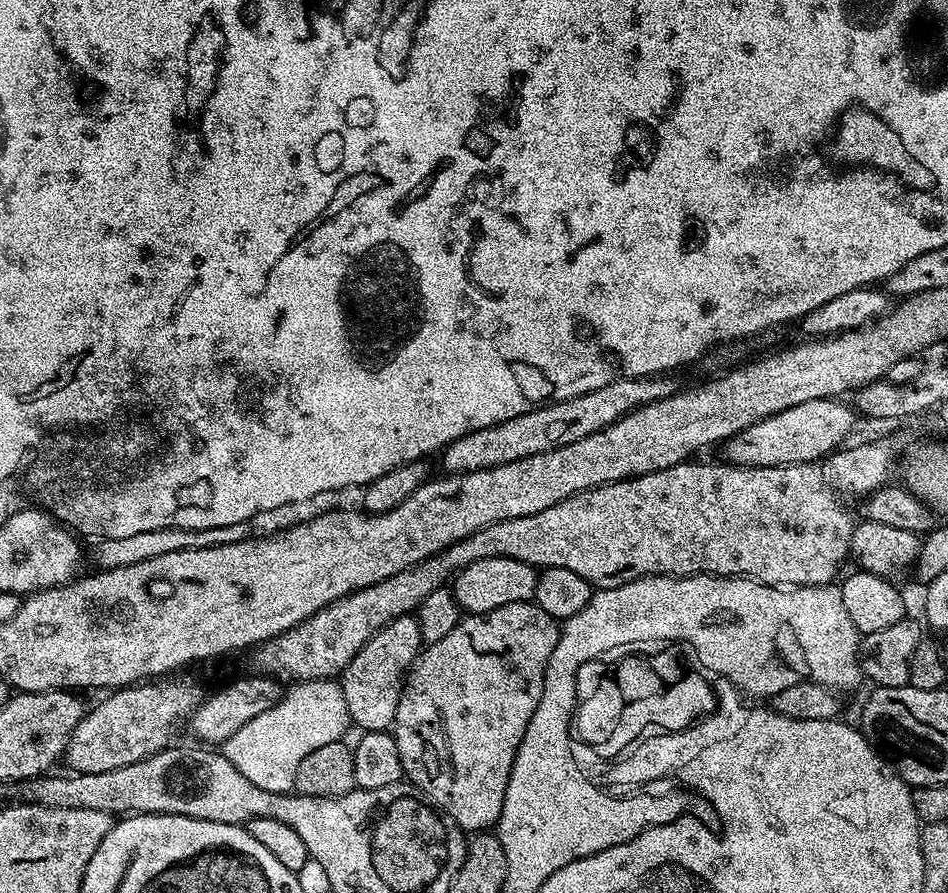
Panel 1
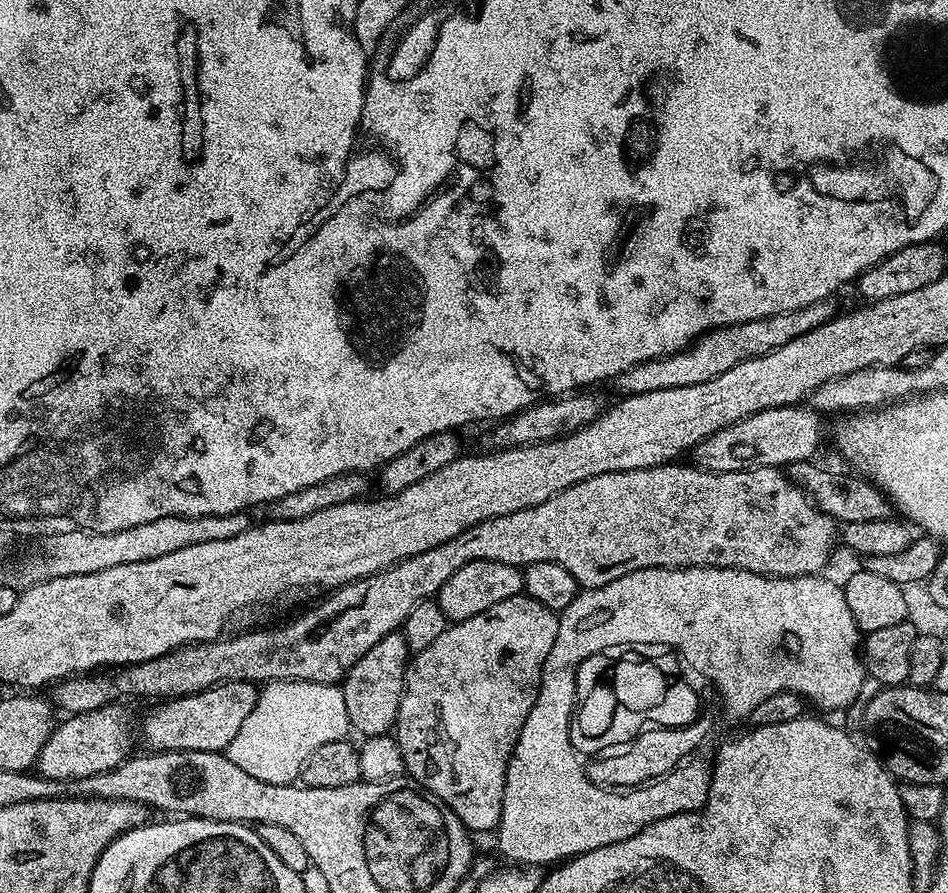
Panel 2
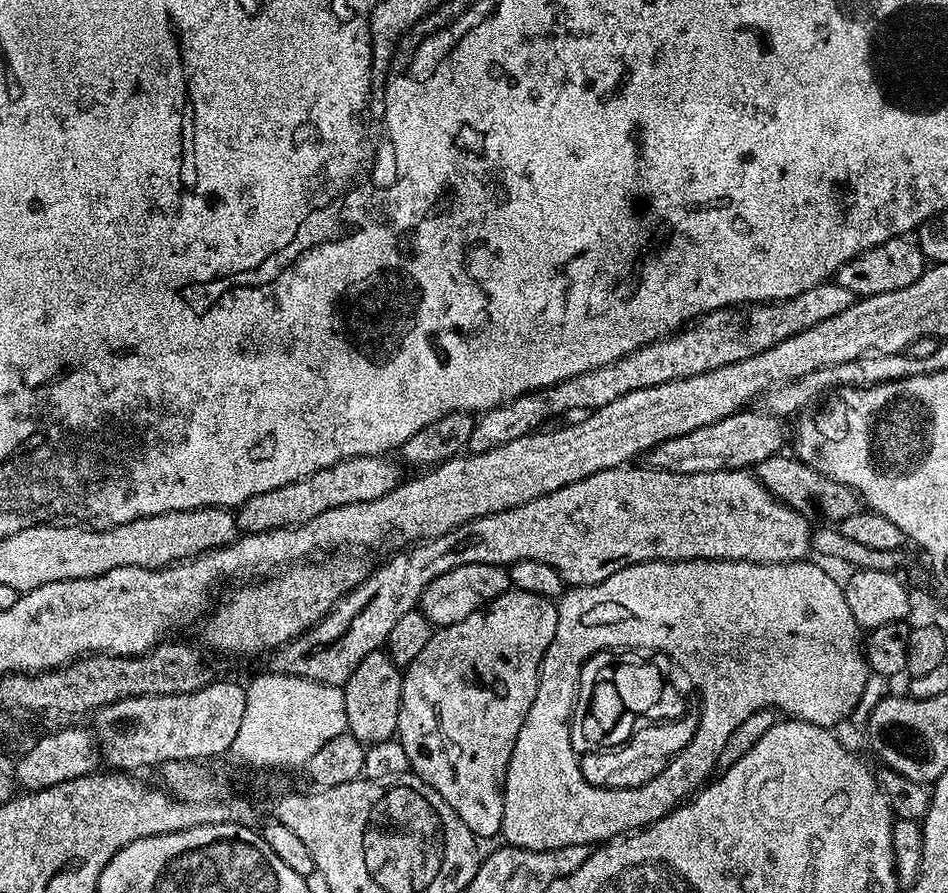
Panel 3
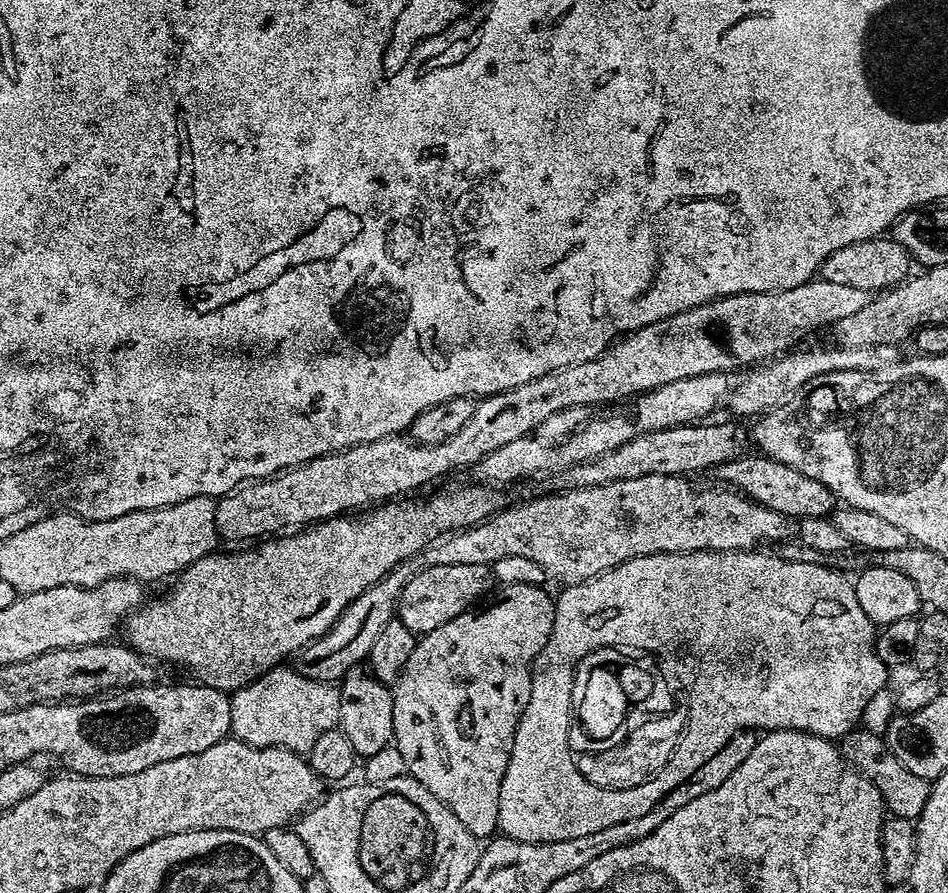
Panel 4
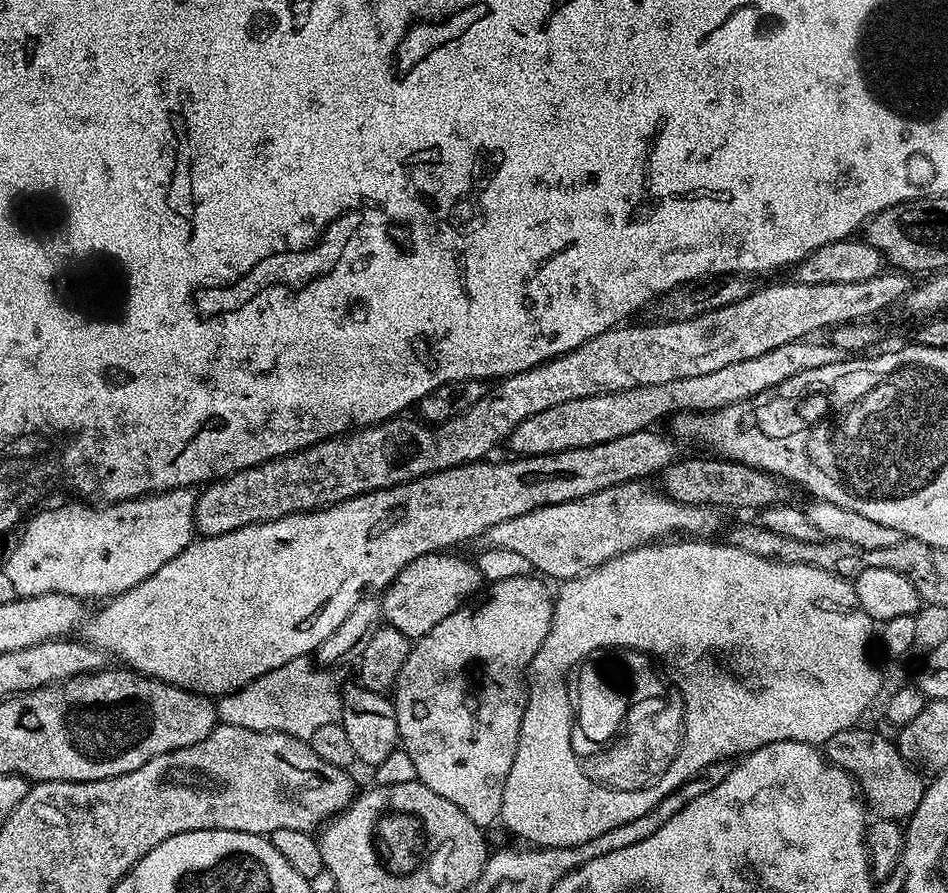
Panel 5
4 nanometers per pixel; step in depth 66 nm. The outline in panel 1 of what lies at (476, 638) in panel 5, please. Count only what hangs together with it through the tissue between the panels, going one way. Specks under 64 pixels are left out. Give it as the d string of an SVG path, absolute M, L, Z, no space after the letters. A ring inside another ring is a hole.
M526 600L510 602L510 606L498 606L498 610L490 610L477 616L465 615L460 624L454 626L454 630L450 630L450 634L446 634L446 638L438 638L438 642L427 645L408 669L394 725L394 735L400 761L404 767L404 776L407 783L411 784L419 795L431 800L461 830L475 834L481 830L491 829L499 821L506 798L506 786L510 782L510 774L518 754L518 746L526 734L526 726L530 726L530 718L534 718L534 710L538 710L538 698L542 698L546 662L550 662L550 654L554 654L554 646L558 646L559 637L560 624L558 621L550 618L550 614L546 614L546 610L542 610L535 602Z

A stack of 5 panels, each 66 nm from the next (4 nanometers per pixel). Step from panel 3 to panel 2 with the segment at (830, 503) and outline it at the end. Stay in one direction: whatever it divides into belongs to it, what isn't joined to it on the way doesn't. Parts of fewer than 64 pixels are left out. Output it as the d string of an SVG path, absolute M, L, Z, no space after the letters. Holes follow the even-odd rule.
M799 460L787 465L786 475L792 483L797 484L805 492L808 499L820 511L825 512L827 516L841 525L850 522L878 522L893 519L892 501L867 478L861 478L856 474L843 476L840 472L827 472L826 469L819 468L812 460Z

